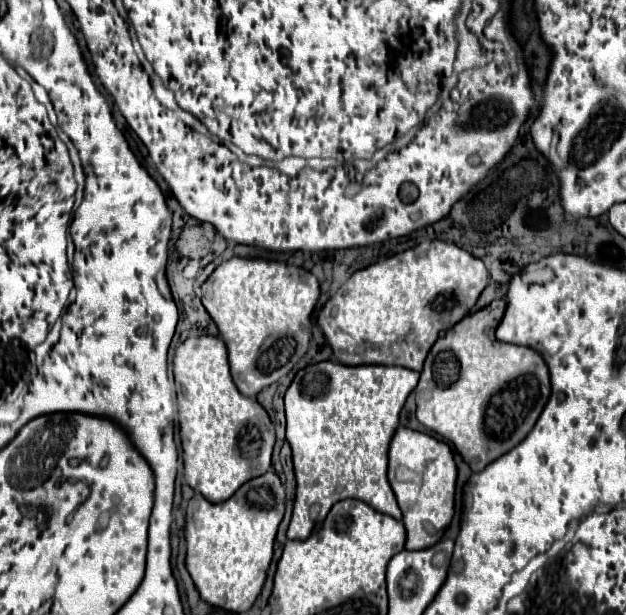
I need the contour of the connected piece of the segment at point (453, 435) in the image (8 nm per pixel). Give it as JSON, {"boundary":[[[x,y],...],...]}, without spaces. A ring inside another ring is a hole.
{"boundary":[[[504,298],[492,300],[486,308],[462,318],[458,324],[446,330],[446,334],[434,342],[434,348],[430,348],[424,370],[420,374],[420,382],[414,388],[418,422],[440,434],[442,438],[450,440],[464,458],[464,462],[468,462],[472,472],[484,470],[490,462],[520,444],[536,424],[540,412],[550,398],[550,378],[542,356],[532,348],[504,344],[494,338],[494,330],[502,320],[500,316],[504,316],[504,310]]]}

